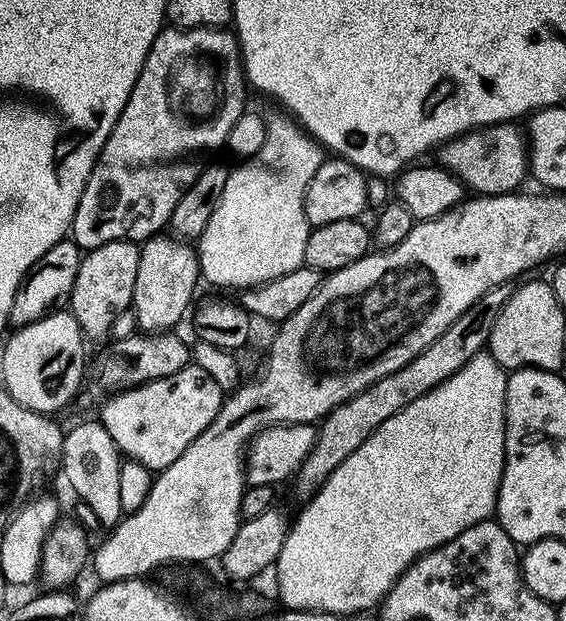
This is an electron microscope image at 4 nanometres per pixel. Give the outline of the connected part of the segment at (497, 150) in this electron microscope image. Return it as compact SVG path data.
M499 122L496 126L482 126L467 134L459 134L451 142L437 147L437 154L437 165L455 174L467 191L478 196L515 193L521 187L518 185L528 178L528 139L523 127L514 122Z

